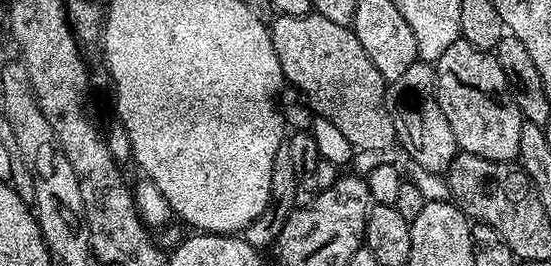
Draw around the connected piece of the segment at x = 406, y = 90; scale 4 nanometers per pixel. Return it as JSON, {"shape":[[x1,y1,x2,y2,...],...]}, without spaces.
{"shape":[[416,60,402,76,397,76,397,80,390,83,389,102,395,136,398,145,403,145,404,155,429,172,442,175,460,153,460,148,453,136,453,128,449,128,449,120,445,120,445,112,441,112,434,65]]}

